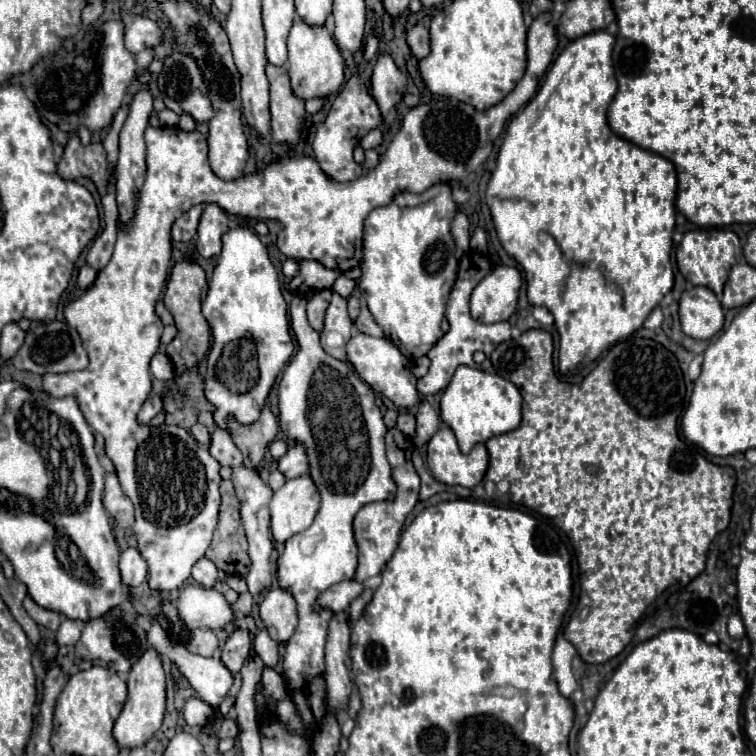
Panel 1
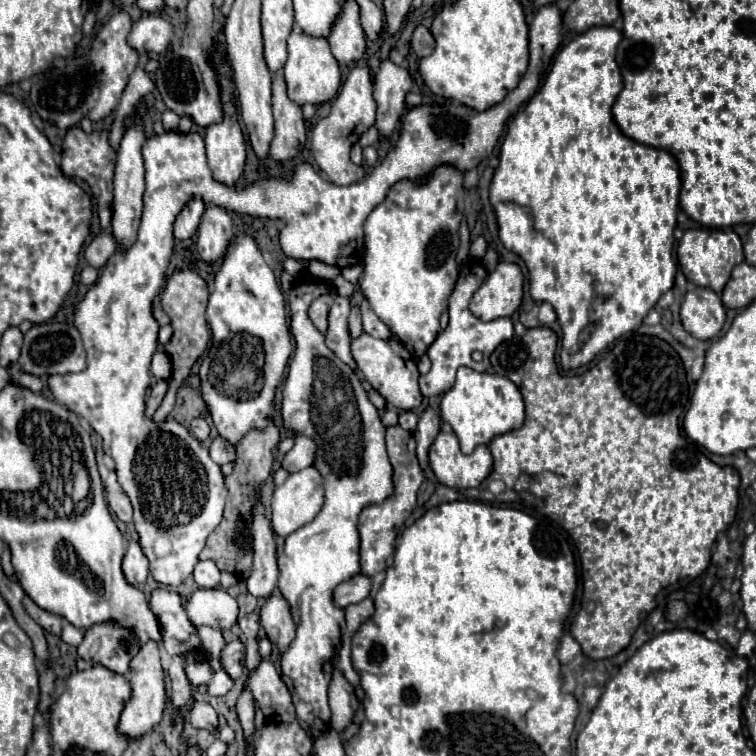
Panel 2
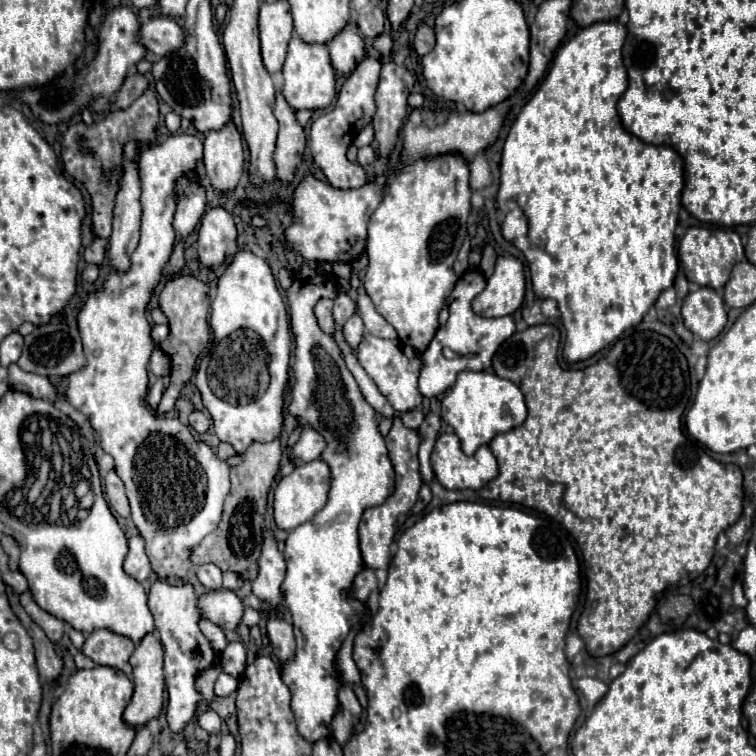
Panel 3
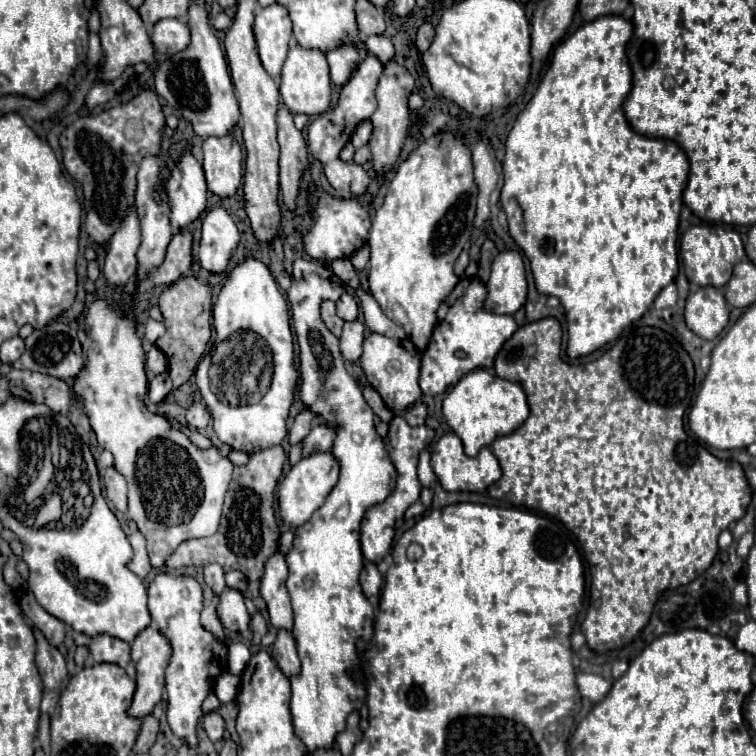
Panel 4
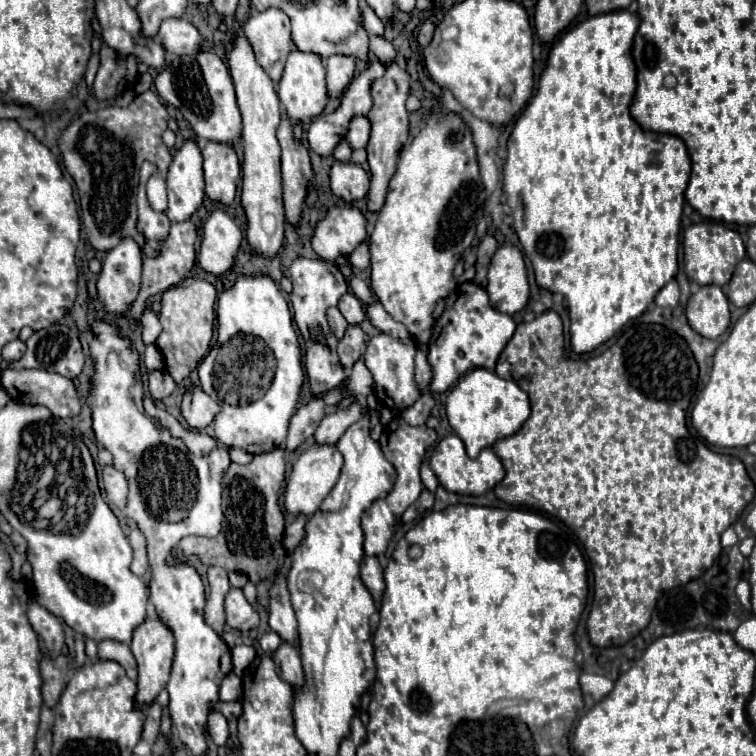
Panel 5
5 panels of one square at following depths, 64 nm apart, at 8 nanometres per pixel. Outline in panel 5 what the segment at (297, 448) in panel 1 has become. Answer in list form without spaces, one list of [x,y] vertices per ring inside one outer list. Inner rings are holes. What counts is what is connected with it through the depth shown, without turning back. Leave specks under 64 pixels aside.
[[[354,402],[348,408],[336,408],[334,412],[326,414],[314,432],[314,442],[316,444],[336,444],[338,438],[346,432],[346,428],[364,414],[364,408],[366,406],[362,402]]]

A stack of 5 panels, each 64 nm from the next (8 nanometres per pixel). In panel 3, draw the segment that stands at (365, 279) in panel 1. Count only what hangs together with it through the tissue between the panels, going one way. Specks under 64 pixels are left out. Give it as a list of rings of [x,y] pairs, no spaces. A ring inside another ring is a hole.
[[[458,154],[410,162],[388,184],[384,200],[368,220],[368,270],[364,276],[366,294],[376,306],[376,312],[380,312],[380,316],[384,316],[388,324],[396,328],[398,338],[410,344],[416,352],[424,352],[428,348],[438,328],[438,312],[446,306],[446,296],[450,296],[458,280],[456,272],[452,270],[452,264],[466,236],[466,220],[472,196],[468,178],[468,164]]]

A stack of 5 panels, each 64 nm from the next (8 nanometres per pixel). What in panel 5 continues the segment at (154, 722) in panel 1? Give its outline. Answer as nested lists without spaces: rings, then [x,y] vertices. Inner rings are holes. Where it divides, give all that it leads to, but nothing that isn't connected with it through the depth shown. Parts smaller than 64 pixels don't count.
[[[146,618],[144,624],[140,624],[134,630],[132,638],[132,654],[138,662],[138,694],[136,694],[136,708],[144,710],[148,708],[158,694],[166,688],[168,674],[172,668],[172,658],[174,658],[174,636],[172,632],[158,620],[158,618]]]

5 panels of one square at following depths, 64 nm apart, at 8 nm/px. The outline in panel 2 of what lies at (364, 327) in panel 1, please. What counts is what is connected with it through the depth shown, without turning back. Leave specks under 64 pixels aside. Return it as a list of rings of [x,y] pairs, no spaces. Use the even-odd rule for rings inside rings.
[[[362,300],[360,310],[362,310],[362,326],[364,326],[366,334],[370,334],[374,338],[390,338],[388,326],[374,314],[374,310],[368,304],[368,300]]]

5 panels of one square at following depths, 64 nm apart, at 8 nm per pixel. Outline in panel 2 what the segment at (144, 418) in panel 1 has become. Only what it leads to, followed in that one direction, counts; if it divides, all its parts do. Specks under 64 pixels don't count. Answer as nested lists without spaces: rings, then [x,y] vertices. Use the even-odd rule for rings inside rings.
[[[166,380],[158,382],[158,384],[150,390],[150,396],[146,398],[146,416],[148,416],[148,418],[152,418],[154,412],[158,410],[158,406],[162,404],[162,398],[164,398],[166,390],[168,390],[168,382],[166,382]]]

